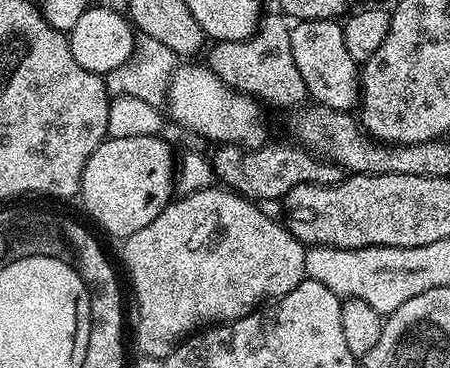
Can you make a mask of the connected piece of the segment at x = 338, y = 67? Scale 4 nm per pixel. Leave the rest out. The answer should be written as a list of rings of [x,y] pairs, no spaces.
[[[333,18],[295,21],[290,27],[290,43],[292,57],[296,59],[296,69],[300,71],[300,76],[304,76],[307,95],[317,105],[347,112],[359,105],[360,66],[352,60],[352,56],[348,56],[341,21]]]

